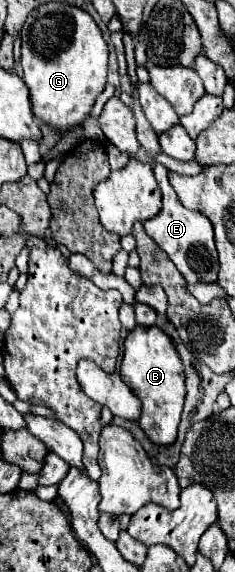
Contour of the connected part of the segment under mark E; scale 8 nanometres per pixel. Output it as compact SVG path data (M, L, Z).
M155 165L153 173L159 183L159 189L163 193L163 207L153 219L147 219L143 223L147 235L169 255L169 259L175 263L175 267L183 273L183 277L189 283L217 281L219 261L217 261L217 249L215 249L211 221L201 211L193 211L193 209L187 209L181 205L177 193L173 191L173 187L169 183L169 177L167 177L169 171L163 165Z

